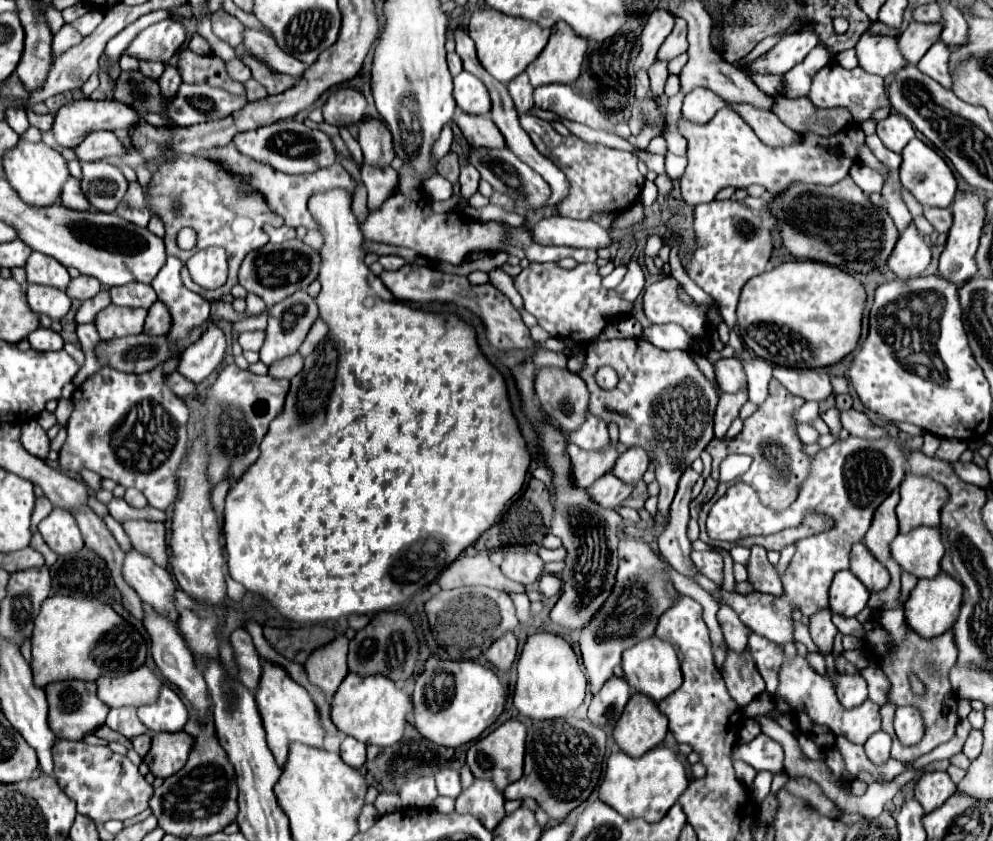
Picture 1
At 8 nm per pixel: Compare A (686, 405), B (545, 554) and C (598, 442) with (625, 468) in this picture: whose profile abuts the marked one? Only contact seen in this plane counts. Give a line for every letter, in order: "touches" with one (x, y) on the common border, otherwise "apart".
A: touches (644, 449)
B: apart
C: apart

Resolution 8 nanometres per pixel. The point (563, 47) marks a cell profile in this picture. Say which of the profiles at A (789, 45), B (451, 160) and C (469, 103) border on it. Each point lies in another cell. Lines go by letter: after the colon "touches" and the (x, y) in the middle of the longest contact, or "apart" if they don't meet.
A: apart
B: apart
C: apart

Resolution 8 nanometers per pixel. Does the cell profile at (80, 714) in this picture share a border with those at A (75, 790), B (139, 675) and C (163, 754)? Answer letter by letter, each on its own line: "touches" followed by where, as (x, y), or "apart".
A: touches (70, 740)
B: touches (99, 698)
C: apart

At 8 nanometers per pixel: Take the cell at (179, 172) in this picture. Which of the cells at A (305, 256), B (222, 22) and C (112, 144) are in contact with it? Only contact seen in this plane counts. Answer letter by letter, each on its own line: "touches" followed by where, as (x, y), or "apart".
A: touches (243, 259)
B: apart
C: apart

